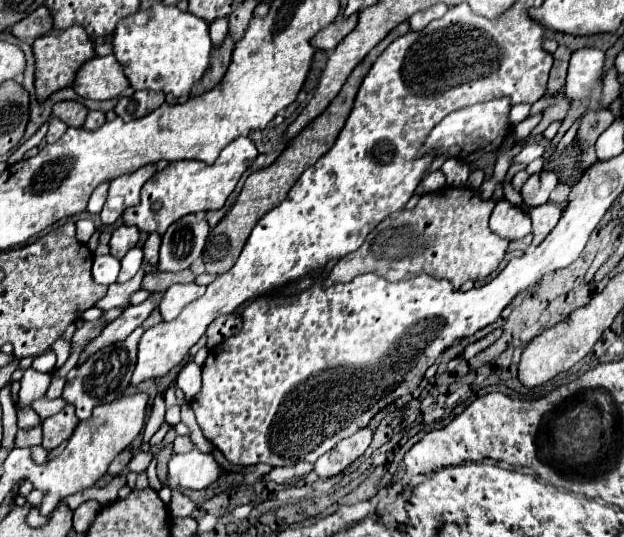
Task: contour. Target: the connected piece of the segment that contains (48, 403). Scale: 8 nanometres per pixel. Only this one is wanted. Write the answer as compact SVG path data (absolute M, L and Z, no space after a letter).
M42 396L42 398L38 398L38 400L34 400L34 402L32 402L32 408L34 408L34 410L36 410L36 414L40 416L40 420L46 420L48 416L56 414L62 406L64 406L62 398L48 400L48 398L44 398L44 396Z

